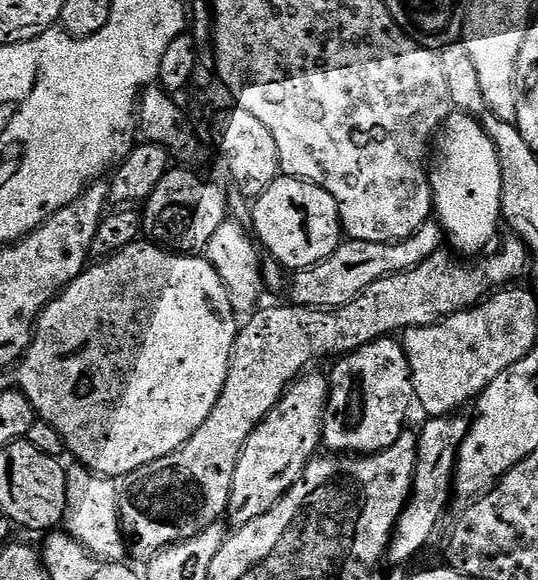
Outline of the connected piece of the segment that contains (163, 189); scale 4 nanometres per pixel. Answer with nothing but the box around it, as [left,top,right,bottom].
[142,169,228,255]

